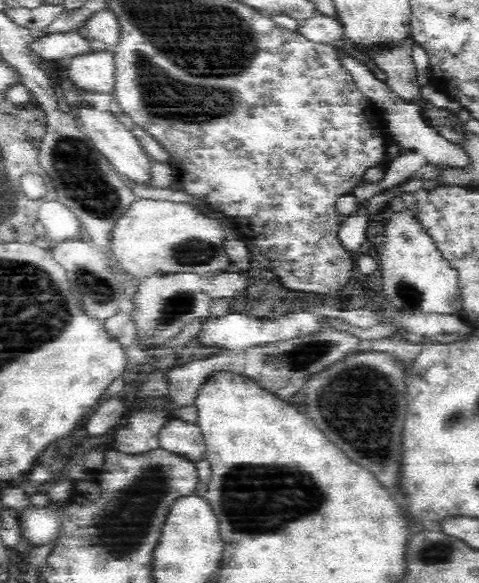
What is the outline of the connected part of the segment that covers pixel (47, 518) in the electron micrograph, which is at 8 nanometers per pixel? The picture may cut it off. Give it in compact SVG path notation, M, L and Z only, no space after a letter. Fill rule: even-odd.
M31 504L18 509L16 519L20 527L20 538L23 536L38 547L56 540L59 536L61 513L58 511Z

